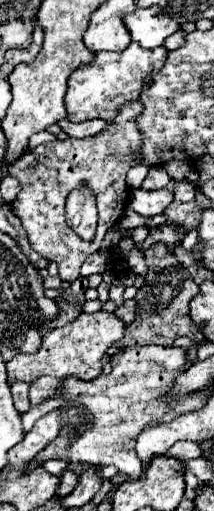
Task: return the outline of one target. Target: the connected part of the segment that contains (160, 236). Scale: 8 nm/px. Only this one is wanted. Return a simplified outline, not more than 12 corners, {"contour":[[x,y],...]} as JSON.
{"contour":[[176,224],[151,228],[136,248],[144,253],[154,244],[166,244],[172,252],[186,236]]}

